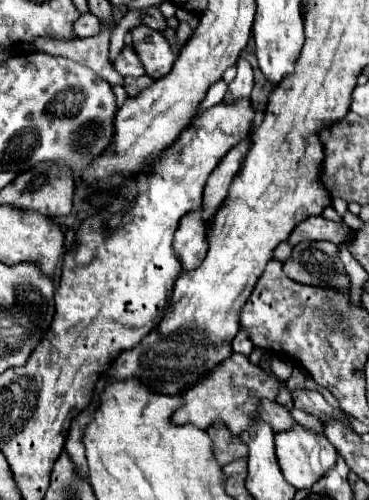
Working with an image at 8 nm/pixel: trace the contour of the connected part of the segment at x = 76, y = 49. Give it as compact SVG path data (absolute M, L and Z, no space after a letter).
M100 32L98 36L90 36L84 40L36 40L34 46L42 52L66 56L74 62L80 62L94 70L100 78L104 78L110 84L122 84L122 76L114 72L110 60L108 60L108 44L110 44L110 32Z

